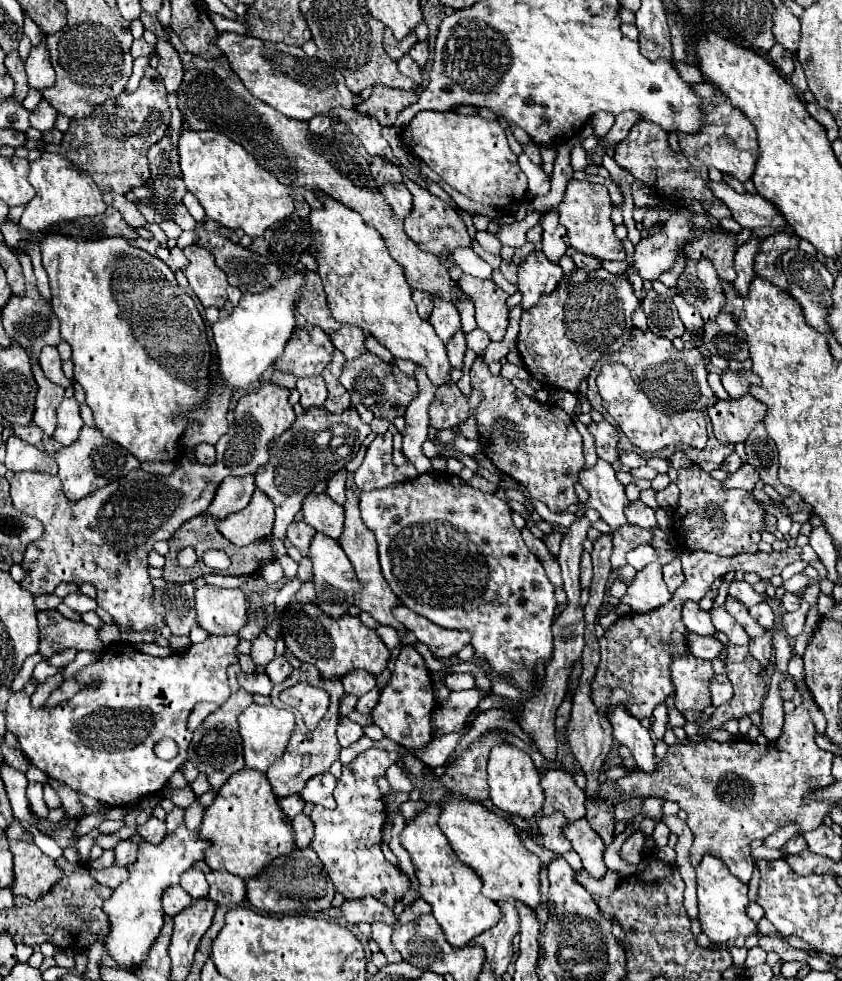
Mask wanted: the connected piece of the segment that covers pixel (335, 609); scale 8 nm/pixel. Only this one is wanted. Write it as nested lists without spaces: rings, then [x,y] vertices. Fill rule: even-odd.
[[[317,532],[313,536],[309,556],[311,556],[311,562],[313,562],[313,574],[315,574],[313,582],[315,582],[315,588],[317,588],[315,604],[325,614],[329,614],[333,618],[341,618],[347,612],[347,608],[353,604],[353,594],[357,592],[357,588],[361,588],[349,558],[345,556],[345,552],[343,552],[343,548],[339,546],[337,540],[333,540],[331,536],[325,536],[323,532]]]

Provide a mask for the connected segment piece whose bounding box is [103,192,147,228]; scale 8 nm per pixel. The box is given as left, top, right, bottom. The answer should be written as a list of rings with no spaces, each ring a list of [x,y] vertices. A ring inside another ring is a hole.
[[[105,192],[105,194],[103,194],[103,200],[105,200],[107,206],[117,208],[117,210],[121,212],[123,220],[125,220],[129,226],[133,226],[133,228],[145,226],[147,220],[143,218],[143,214],[137,210],[137,206],[135,206],[127,196],[123,196],[123,194],[115,194],[115,192]]]

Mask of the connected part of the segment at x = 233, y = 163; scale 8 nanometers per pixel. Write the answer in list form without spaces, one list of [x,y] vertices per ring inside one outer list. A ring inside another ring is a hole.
[[[183,130],[179,136],[179,158],[181,158],[179,164],[181,164],[185,186],[193,196],[197,196],[209,220],[217,220],[231,230],[241,228],[247,236],[255,238],[255,236],[261,236],[273,222],[283,220],[293,212],[291,188],[287,184],[281,184],[269,170],[259,166],[257,160],[241,144],[233,142],[225,134],[219,134],[213,130],[199,130],[199,132]]]

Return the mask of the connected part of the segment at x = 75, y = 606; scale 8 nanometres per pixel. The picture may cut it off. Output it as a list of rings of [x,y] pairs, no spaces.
[[[79,592],[69,594],[67,598],[63,598],[63,602],[65,602],[71,610],[75,610],[75,612],[79,612],[79,614],[85,614],[87,610],[95,610],[95,608],[97,608],[97,602],[95,602],[95,600],[87,598],[87,596],[79,594]]]

